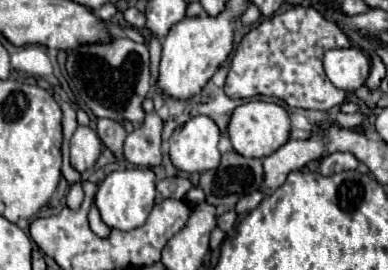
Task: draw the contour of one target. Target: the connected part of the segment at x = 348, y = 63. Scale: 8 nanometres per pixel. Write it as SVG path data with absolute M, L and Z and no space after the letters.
M359 48L349 50L329 50L323 58L325 74L337 86L345 92L355 92L361 88L369 76L369 58Z

